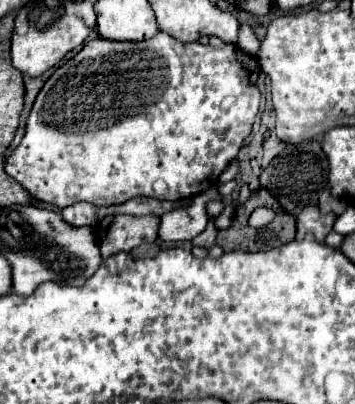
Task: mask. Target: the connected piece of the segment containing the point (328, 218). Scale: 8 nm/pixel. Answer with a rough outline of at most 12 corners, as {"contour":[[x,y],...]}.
{"contour":[[317,205],[297,215],[297,239],[307,233],[323,243],[333,229],[335,213]]}

